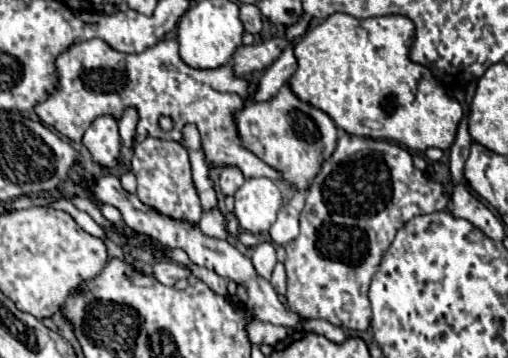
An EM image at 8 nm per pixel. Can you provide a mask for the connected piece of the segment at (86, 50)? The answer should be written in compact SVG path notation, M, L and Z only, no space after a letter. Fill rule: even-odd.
M91 39L69 47L57 59L57 73L59 87L55 89L55 95L45 99L45 103L39 103L35 113L45 125L55 127L71 141L79 143L93 119L111 115L119 121L127 107L135 107L139 113L135 143L145 137L157 137L183 145L181 129L193 123L201 133L201 149L205 149L205 157L209 157L209 167L231 165L237 167L245 179L267 177L283 183L283 175L277 169L269 167L241 145L233 119L237 111L243 109L245 101L249 101L251 93L249 81L237 77L231 63L217 69L193 69L181 61L175 39L163 39L135 55L119 53L101 39ZM159 115L169 115L175 121L173 131L159 129Z

